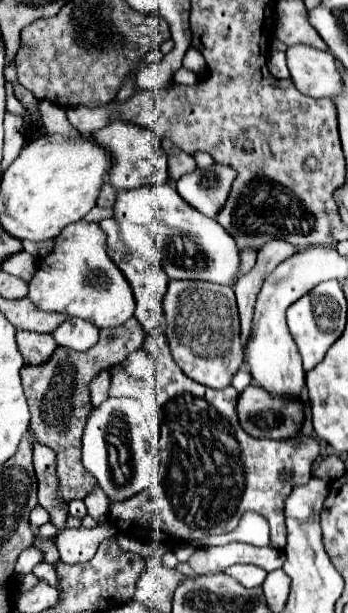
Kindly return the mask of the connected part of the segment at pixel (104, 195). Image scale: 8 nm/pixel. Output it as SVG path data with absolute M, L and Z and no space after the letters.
M105 183L105 185L101 187L101 191L99 191L97 205L99 205L99 207L113 207L113 203L115 203L115 193L117 193L117 189L115 189L113 185Z

